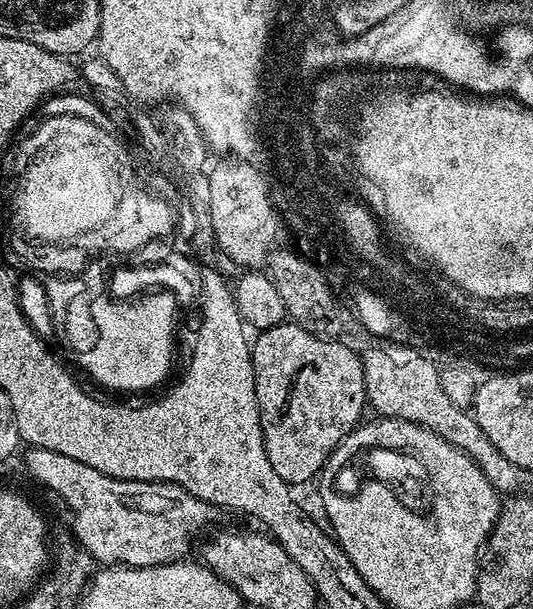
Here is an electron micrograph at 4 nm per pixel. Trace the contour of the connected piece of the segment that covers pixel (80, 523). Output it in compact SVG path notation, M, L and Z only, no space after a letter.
M31 448L30 454L26 457L26 469L43 485L46 489L58 493L58 497L64 504L70 508L70 513L74 516L74 527L72 526L72 534L78 544L93 557L95 562L101 563L106 567L133 567L135 565L166 565L170 561L180 561L187 556L186 553L190 549L190 544L194 541L194 532L202 529L205 525L210 525L214 521L215 506L201 501L192 496L188 491L184 491L184 487L173 485L167 481L121 481L115 477L104 475L100 471L96 471L96 467L88 467L84 463L76 463L76 459L68 459L68 455L60 455L56 451L48 451L47 449Z

